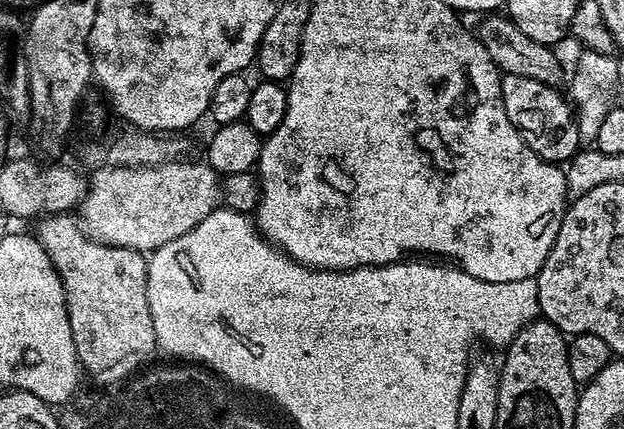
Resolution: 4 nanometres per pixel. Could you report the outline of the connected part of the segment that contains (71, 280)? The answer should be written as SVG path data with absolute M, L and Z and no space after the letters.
M51 215L37 222L36 236L44 251L52 259L56 271L62 277L66 296L68 323L72 327L72 339L76 343L79 366L90 377L95 377L99 386L104 386L114 377L122 377L129 365L136 364L136 358L149 353L153 358L159 341L150 333L150 313L146 313L146 301L150 297L148 287L144 287L144 277L148 272L148 261L135 249L112 247L93 241L82 228L79 218L74 215Z

